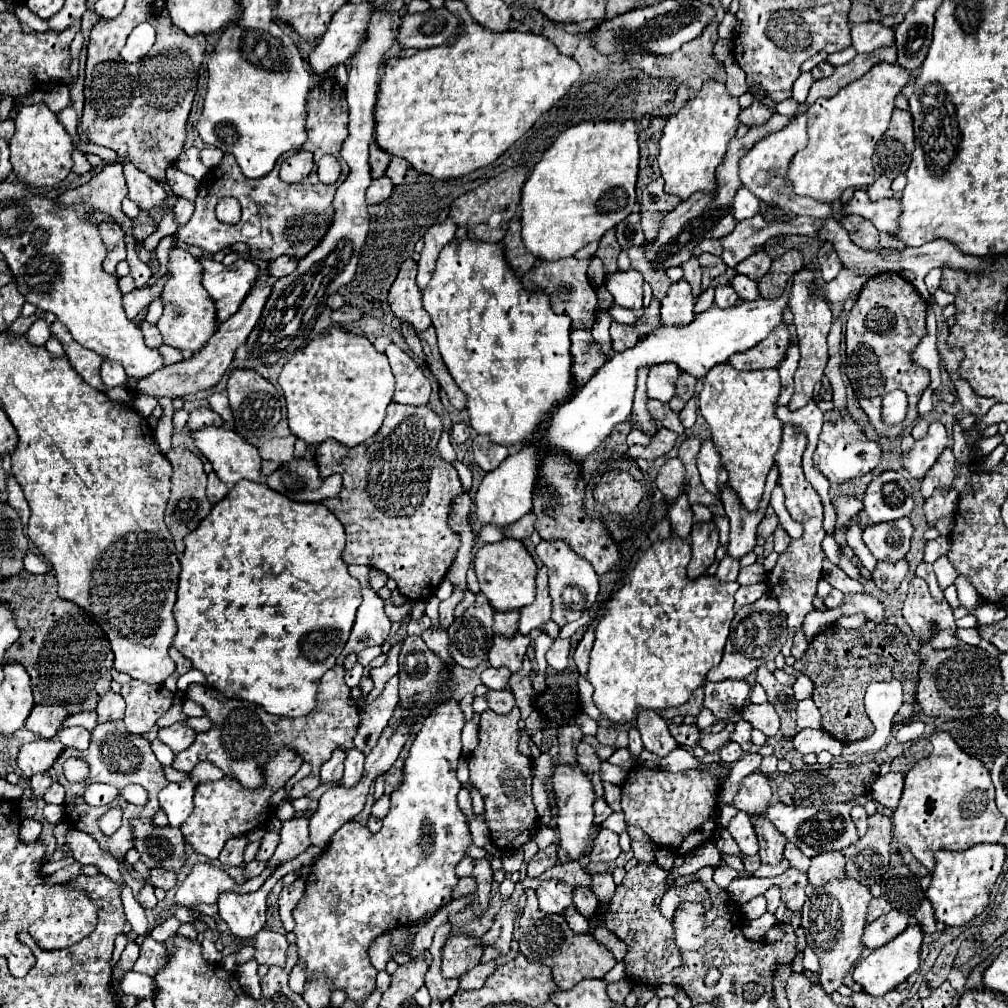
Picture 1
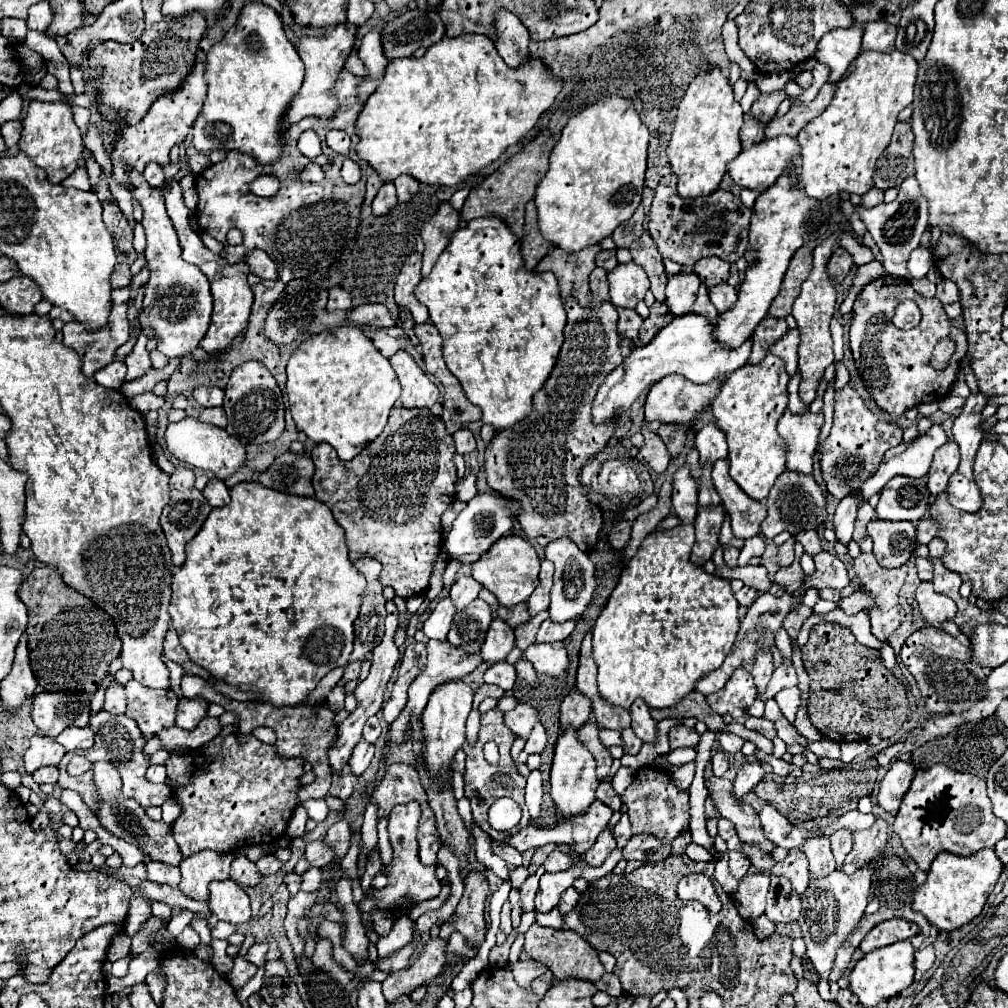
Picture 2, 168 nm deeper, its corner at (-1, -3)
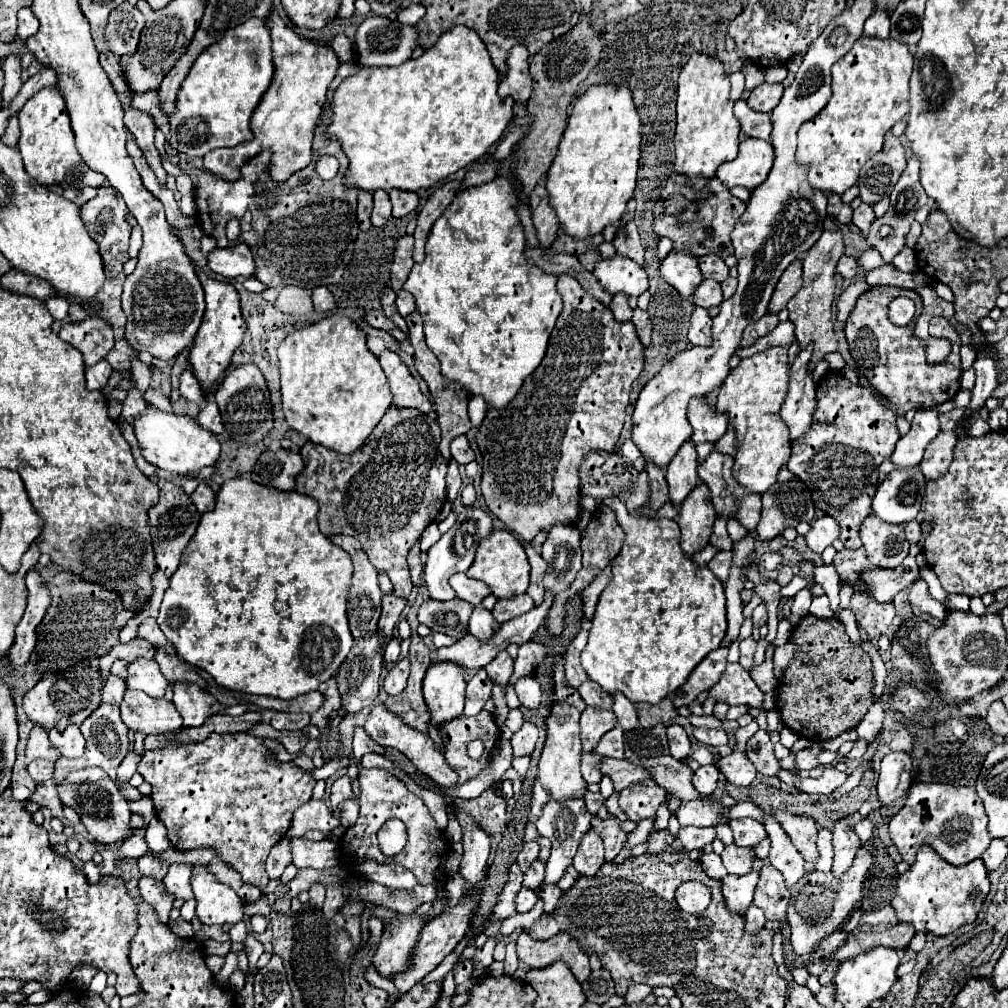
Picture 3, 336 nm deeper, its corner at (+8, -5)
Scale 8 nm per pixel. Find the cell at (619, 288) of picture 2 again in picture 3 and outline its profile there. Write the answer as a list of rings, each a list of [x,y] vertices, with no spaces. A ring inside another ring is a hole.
[[[615,255],[613,259],[599,259],[593,273],[601,287],[611,295],[625,293],[629,297],[639,297],[647,289],[647,273],[643,267],[621,255]]]

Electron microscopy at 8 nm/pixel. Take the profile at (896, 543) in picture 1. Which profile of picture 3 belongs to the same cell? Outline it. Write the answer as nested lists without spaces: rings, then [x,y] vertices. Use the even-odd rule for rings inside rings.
[[[875,515],[863,521],[861,541],[873,567],[897,567],[909,553],[909,541],[903,527],[885,523]]]

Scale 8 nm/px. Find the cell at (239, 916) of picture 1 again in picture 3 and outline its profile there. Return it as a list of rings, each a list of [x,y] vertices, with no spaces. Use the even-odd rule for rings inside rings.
[[[195,865],[191,885],[197,901],[197,917],[201,923],[235,925],[243,921],[243,901],[239,895],[231,887],[215,881],[205,865]]]

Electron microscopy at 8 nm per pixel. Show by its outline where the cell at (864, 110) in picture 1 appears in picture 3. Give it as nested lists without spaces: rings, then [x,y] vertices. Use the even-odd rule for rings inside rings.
[[[859,37],[853,49],[831,67],[833,97],[811,121],[801,125],[797,165],[807,171],[807,181],[823,193],[845,193],[859,179],[859,171],[883,147],[885,133],[909,111],[909,77],[913,55],[895,39]]]

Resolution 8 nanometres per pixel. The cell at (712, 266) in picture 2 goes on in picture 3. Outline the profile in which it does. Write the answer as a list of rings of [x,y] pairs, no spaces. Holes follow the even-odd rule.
[[[705,255],[699,259],[699,269],[703,273],[703,279],[713,279],[713,281],[725,281],[729,277],[729,267],[725,261],[717,255]]]

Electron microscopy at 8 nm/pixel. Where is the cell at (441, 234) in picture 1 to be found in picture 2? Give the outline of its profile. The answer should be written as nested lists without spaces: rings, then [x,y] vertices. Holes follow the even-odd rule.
[[[444,201],[420,231],[424,239],[424,261],[422,261],[424,277],[430,273],[436,259],[446,249],[448,235],[452,235],[456,229],[458,229],[458,211],[450,205],[450,201]]]

